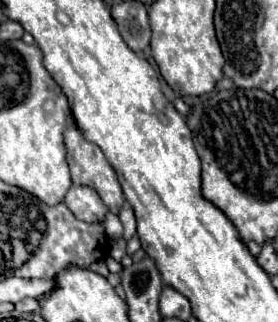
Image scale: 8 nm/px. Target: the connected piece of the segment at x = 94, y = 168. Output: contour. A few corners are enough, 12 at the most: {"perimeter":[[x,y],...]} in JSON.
{"perimeter":[[69,117],[67,163],[73,185],[99,193],[111,213],[125,203],[103,151]]}

